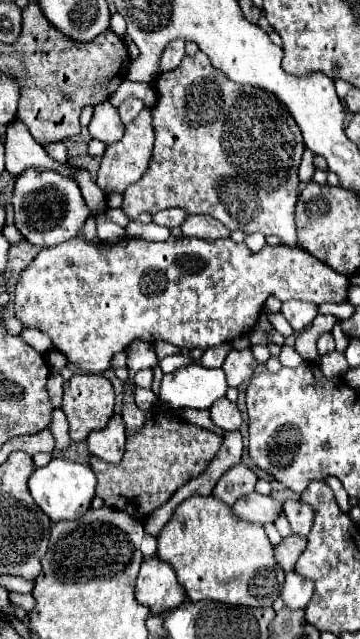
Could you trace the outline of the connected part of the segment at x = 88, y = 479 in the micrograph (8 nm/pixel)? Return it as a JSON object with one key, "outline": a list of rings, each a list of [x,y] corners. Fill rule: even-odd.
{"outline":[[[52,458],[48,466],[36,468],[36,472],[28,480],[34,502],[50,516],[52,522],[80,518],[90,508],[92,498],[96,496],[96,484],[96,474],[90,470],[88,464],[70,462],[64,458]]]}

